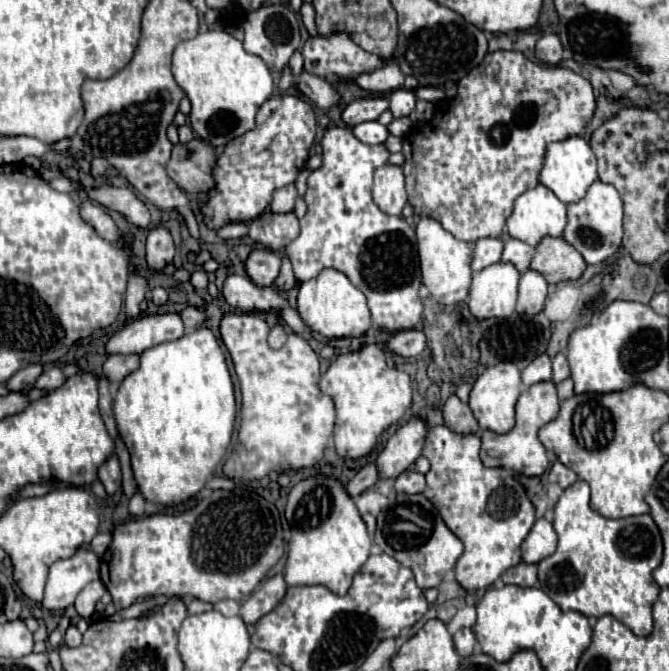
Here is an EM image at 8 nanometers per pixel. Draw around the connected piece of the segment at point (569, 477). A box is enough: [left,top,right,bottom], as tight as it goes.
[548,462,578,488]

